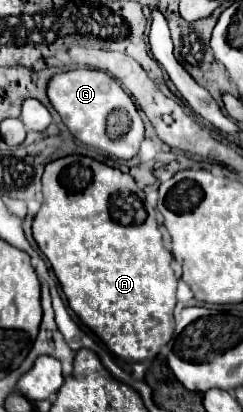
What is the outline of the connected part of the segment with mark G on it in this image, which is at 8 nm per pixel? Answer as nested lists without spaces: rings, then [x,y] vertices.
[[[73,69],[57,73],[49,79],[47,97],[53,109],[61,115],[65,127],[83,145],[105,151],[117,159],[133,159],[145,135],[143,121],[131,97],[123,87],[103,71],[97,69]]]

